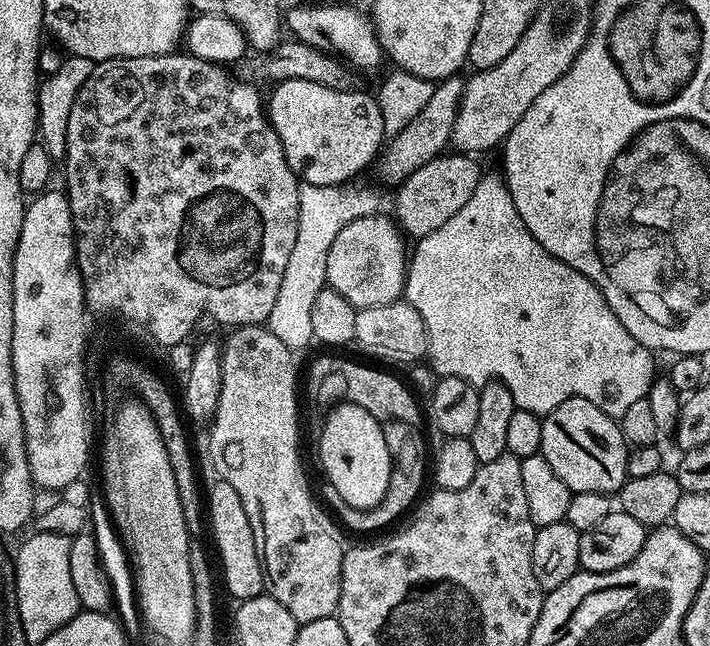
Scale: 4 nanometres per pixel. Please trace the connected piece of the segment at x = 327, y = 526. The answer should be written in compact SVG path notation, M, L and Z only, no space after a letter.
M242 324L231 329L228 341L222 344L221 370L222 386L221 393L218 394L216 412L210 419L208 428L208 456L212 459L212 464L216 467L216 476L221 480L230 482L234 490L238 490L238 498L242 498L242 506L246 509L246 518L250 518L250 530L258 538L260 549L260 563L264 566L264 578L266 581L267 595L274 597L290 614L294 614L297 625L309 624L318 618L335 616L338 598L340 597L340 575L342 574L342 558L346 551L345 545L340 545L340 536L336 533L337 521L327 516L320 509L318 501L312 497L312 488L308 485L308 476L304 473L304 468L300 465L300 440L302 442L302 425L300 426L300 408L296 405L296 360L293 349L282 346L279 338L276 338L264 324Z

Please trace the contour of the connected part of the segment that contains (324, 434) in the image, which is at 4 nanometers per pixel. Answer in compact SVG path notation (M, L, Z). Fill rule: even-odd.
M349 402L337 403L332 410L333 412L325 418L324 424L322 423L319 429L318 448L320 448L320 464L324 467L324 476L332 483L333 490L341 496L339 499L343 503L361 510L377 508L390 486L390 474L392 473L392 459L390 450L386 446L381 421L372 417L362 406Z

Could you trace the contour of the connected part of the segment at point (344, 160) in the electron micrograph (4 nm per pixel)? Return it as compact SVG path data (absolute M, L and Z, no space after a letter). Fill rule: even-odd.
M281 80L275 85L272 97L267 97L266 111L272 122L272 128L284 147L286 162L293 172L305 184L318 187L347 185L355 181L355 176L381 155L386 144L383 130L382 113L375 95L360 92L361 90L334 90L318 86L318 82L301 80Z

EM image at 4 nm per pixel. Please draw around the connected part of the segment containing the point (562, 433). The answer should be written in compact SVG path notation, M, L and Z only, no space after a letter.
M577 396L566 398L566 402L562 402L562 406L554 406L554 410L550 410L548 415L542 419L542 446L539 455L544 456L546 462L550 462L554 474L558 474L558 478L562 478L562 482L566 482L566 486L573 493L619 493L620 488L629 477L629 451L630 445L625 440L619 423L602 410L598 410L598 406L594 406L594 402L586 402L586 398L578 398Z

